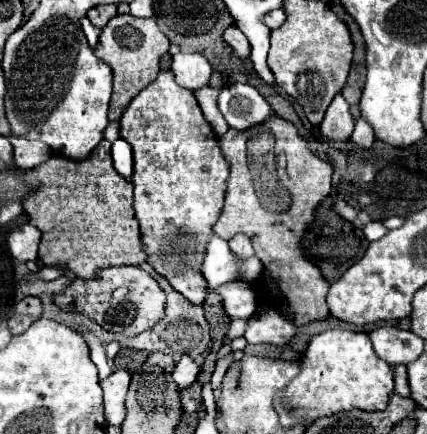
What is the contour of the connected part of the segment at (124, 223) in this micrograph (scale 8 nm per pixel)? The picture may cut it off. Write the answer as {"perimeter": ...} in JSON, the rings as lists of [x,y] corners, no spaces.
{"perimeter":[[[102,140],[98,148],[86,160],[68,160],[62,156],[52,156],[50,160],[24,172],[24,180],[30,186],[30,192],[24,196],[24,212],[30,216],[30,224],[42,232],[38,260],[44,266],[54,266],[64,272],[64,276],[74,274],[76,278],[92,280],[98,270],[108,266],[138,266],[148,262],[144,252],[138,220],[134,218],[132,208],[132,184],[124,180],[112,166],[110,142]]]}

